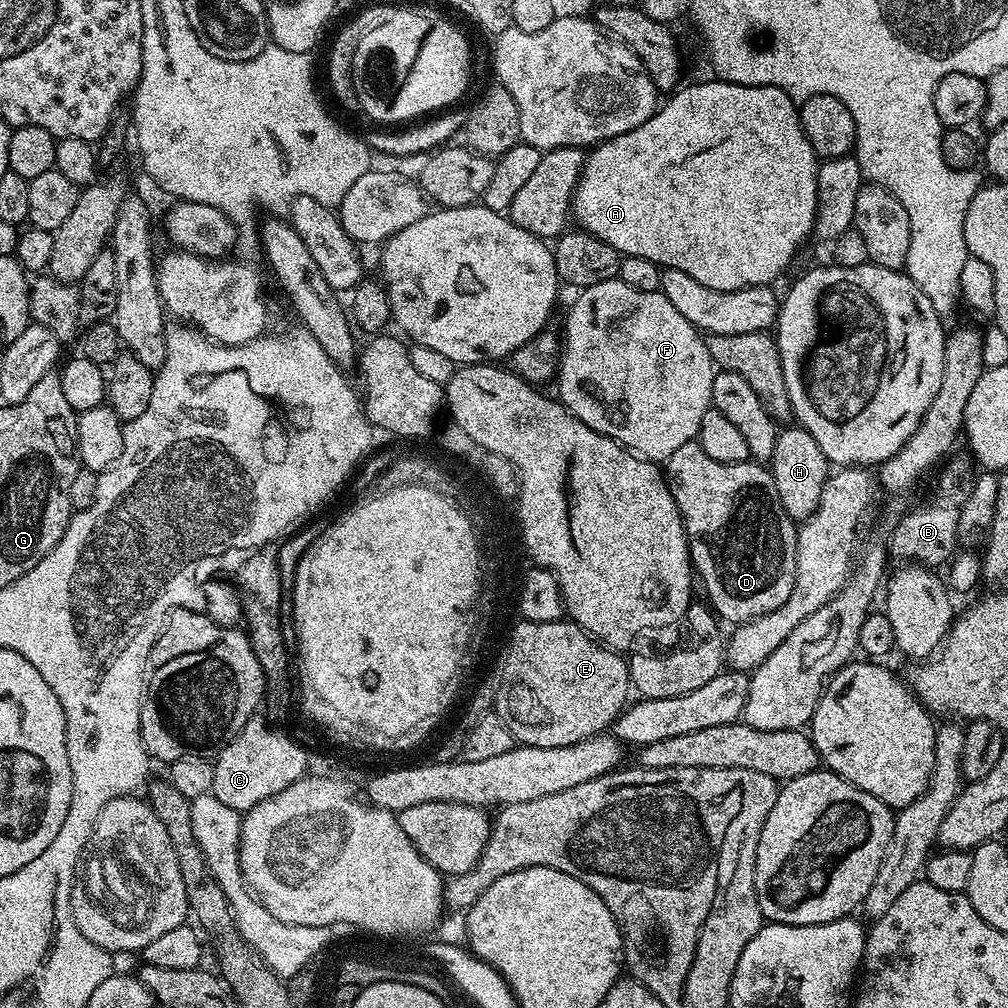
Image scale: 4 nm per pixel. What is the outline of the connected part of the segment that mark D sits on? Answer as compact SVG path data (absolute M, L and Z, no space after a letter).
M693 442L670 454L666 462L666 479L684 520L688 555L692 558L695 575L708 591L706 600L713 613L721 621L743 622L778 610L778 606L790 598L790 590L794 590L798 524L786 514L771 471L760 462L718 462L704 452L700 443Z

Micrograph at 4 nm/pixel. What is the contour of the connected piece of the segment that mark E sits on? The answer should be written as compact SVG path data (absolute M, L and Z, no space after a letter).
M567 618L522 622L510 629L517 642L517 650L506 662L504 687L496 702L494 711L510 726L512 736L521 745L529 744L539 748L574 746L592 736L607 733L616 723L629 703L630 681L628 660L619 651L613 650L588 635L583 628Z

